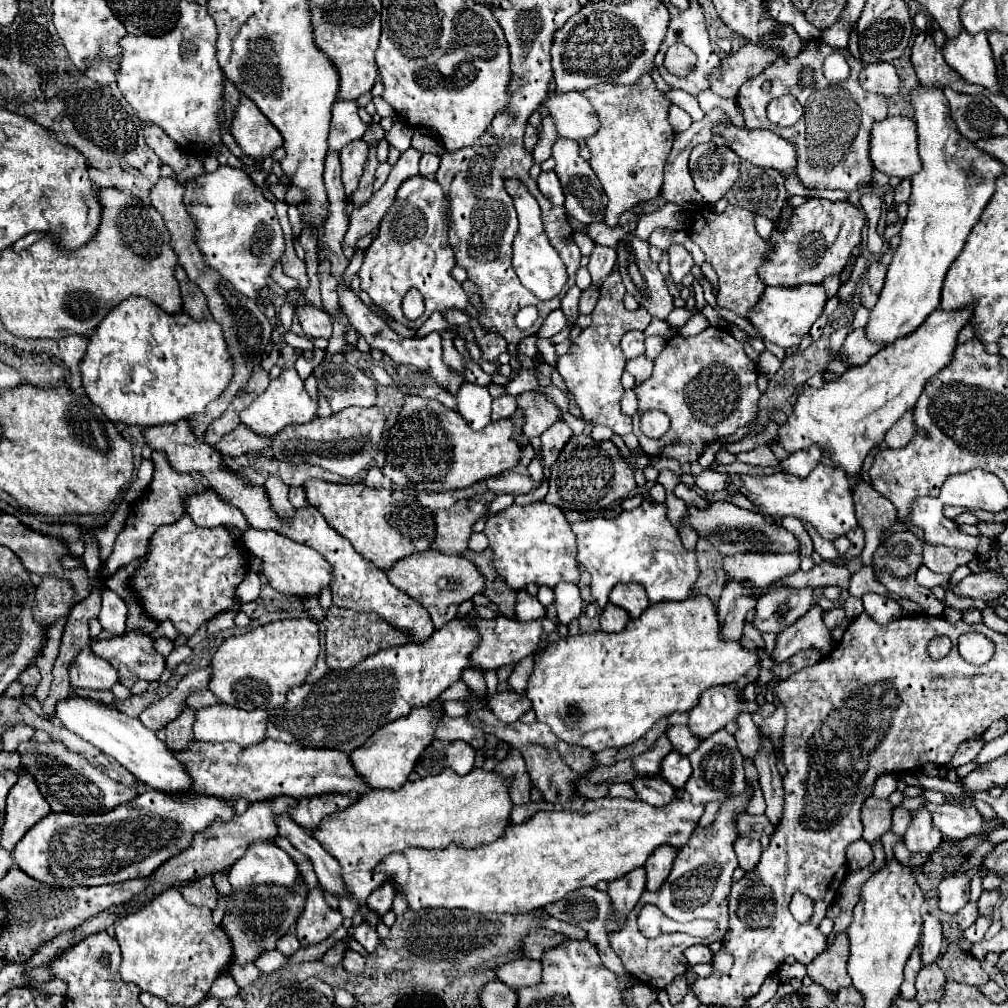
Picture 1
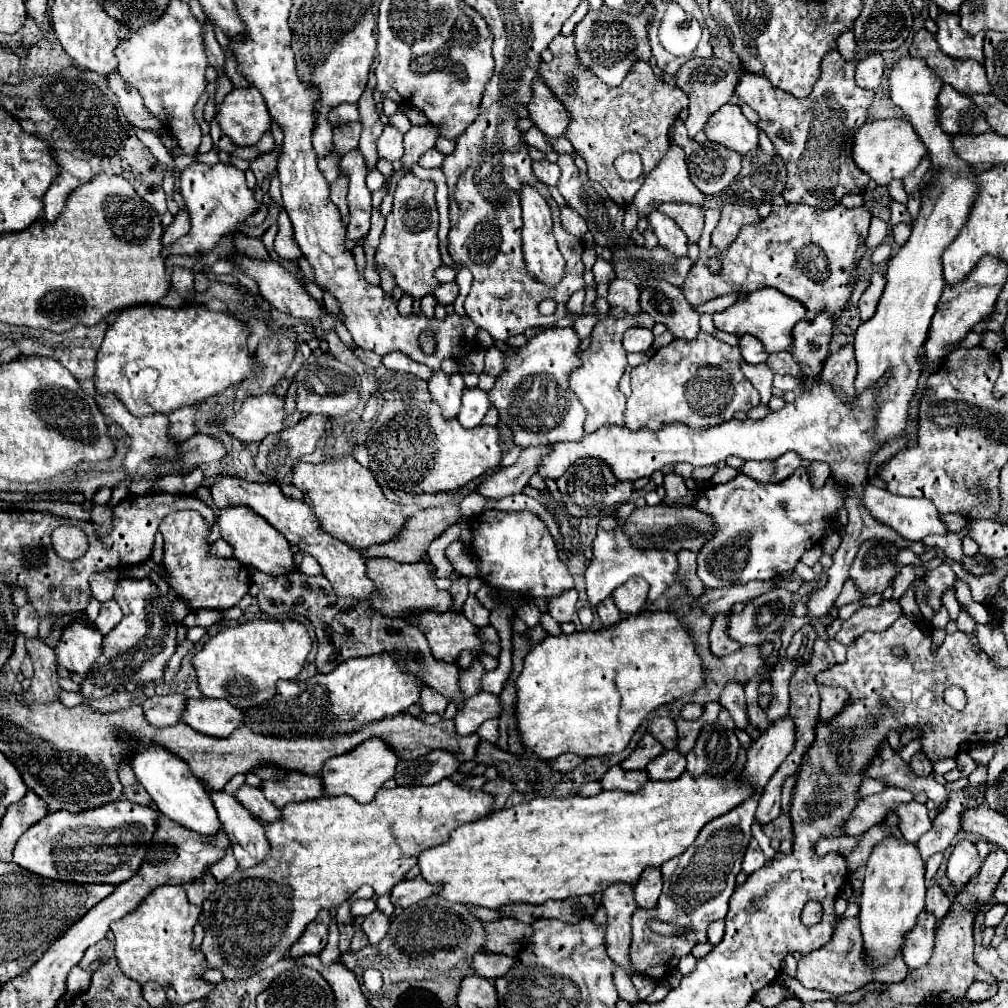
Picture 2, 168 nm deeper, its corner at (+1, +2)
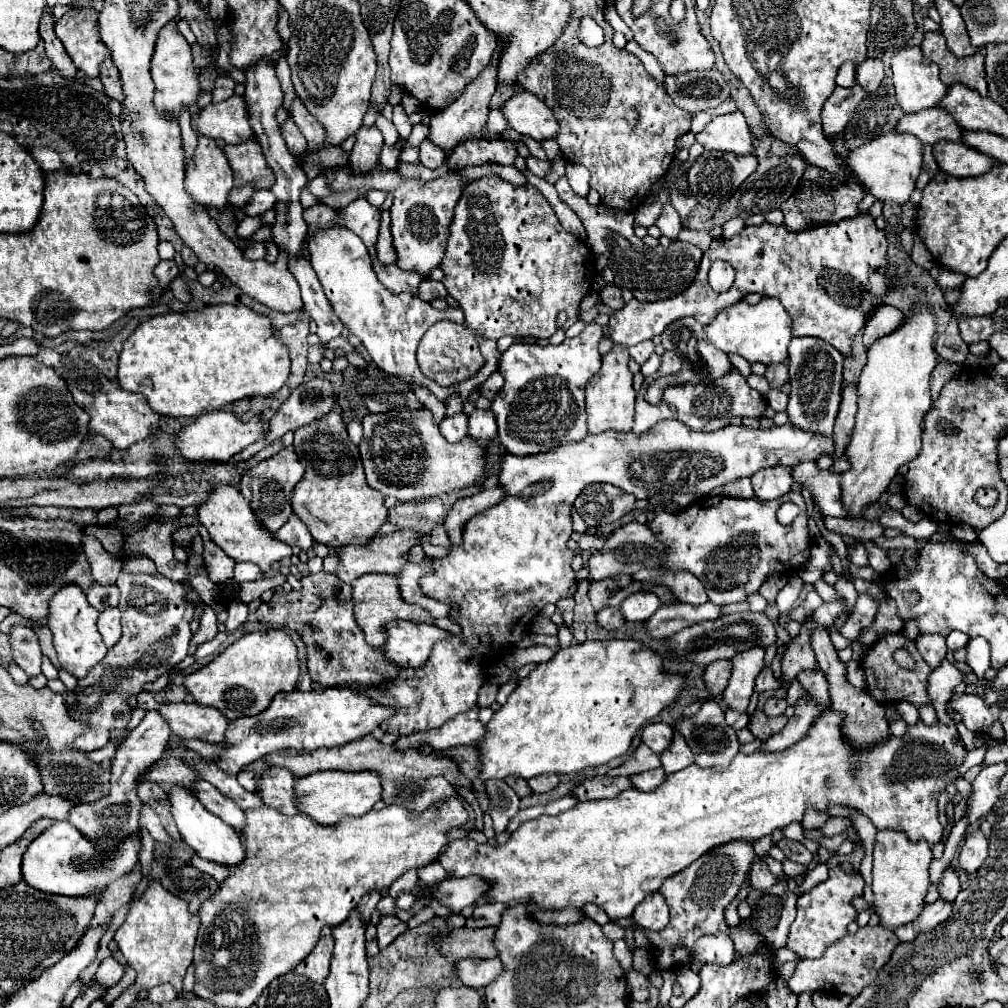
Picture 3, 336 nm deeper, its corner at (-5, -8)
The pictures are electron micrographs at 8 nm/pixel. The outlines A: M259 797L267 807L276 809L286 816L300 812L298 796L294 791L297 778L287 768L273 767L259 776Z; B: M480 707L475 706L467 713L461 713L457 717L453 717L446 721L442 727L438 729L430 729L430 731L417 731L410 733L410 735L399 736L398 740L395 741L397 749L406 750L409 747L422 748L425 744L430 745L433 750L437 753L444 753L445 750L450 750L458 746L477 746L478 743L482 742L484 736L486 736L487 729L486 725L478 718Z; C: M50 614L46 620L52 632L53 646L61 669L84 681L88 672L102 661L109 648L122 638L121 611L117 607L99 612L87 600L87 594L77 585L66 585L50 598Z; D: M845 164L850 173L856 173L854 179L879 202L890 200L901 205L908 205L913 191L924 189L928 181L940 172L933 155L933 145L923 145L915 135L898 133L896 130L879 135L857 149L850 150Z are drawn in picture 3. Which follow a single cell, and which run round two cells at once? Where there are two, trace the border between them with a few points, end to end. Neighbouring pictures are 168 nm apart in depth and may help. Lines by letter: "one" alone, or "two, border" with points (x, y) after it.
A: one
B: one
C: two, border (100, 612), (97, 618), (97, 628), (103, 643), (108, 648)
D: two, border (923, 145), (922, 164), (915, 180), (915, 188)

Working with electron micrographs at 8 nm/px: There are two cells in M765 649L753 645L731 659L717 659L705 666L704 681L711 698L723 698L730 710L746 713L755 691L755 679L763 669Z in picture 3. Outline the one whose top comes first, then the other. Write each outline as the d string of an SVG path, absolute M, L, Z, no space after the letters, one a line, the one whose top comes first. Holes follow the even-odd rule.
M753 645L752 648L736 653L732 663L733 669L728 686L720 698L723 698L730 710L746 713L752 693L755 691L755 679L766 664L765 649Z
M717 659L705 666L704 681L711 692L711 698L718 699L728 686L732 674L731 659Z

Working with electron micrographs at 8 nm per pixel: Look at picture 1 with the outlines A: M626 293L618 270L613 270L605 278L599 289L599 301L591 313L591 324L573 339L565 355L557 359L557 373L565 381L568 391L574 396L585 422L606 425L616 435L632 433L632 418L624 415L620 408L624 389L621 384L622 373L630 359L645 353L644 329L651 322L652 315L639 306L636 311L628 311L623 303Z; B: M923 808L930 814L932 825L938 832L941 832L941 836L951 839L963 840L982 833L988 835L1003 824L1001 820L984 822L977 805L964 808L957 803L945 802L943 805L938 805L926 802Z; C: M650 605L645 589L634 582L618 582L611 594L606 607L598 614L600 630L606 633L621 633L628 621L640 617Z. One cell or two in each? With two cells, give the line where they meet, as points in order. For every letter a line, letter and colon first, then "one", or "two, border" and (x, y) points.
A: two, border (642, 331), (638, 329), (629, 330), (620, 339), (619, 345), (627, 360)
B: one
C: two, border (609, 602), (621, 606), (632, 617)

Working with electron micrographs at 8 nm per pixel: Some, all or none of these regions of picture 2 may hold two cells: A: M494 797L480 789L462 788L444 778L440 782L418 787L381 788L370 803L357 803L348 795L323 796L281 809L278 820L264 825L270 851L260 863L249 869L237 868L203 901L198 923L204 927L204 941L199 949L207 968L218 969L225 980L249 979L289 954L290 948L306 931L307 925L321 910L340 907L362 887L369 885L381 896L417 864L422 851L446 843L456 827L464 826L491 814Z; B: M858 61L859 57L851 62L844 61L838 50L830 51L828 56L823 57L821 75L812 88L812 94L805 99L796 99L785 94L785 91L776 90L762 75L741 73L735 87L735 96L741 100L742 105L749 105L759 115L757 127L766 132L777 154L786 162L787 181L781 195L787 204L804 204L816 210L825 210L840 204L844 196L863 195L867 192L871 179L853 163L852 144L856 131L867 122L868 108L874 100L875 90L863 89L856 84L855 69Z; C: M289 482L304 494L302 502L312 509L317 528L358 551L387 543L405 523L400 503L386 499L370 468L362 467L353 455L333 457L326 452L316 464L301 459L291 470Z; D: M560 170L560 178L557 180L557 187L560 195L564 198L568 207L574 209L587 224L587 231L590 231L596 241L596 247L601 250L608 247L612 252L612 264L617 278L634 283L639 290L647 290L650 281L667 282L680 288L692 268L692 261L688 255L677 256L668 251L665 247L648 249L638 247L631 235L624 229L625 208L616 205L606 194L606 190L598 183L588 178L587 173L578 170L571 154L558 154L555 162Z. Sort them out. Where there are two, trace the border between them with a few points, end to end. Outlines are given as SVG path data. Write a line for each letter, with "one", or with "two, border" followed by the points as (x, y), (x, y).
A: one
B: one
C: one
D: one

